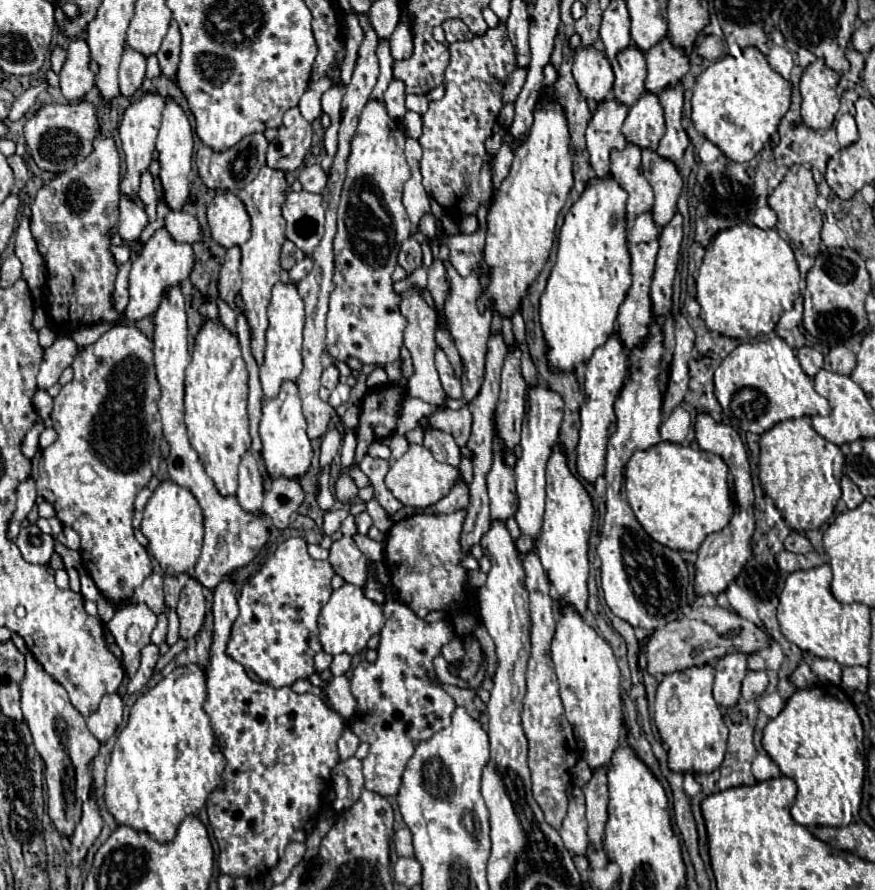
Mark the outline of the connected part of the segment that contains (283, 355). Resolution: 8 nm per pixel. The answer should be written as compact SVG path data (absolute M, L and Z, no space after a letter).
M276 283L272 289L272 301L268 307L270 327L266 331L266 353L260 367L260 383L266 399L274 399L280 393L284 379L296 381L302 371L302 329L304 329L304 303L296 291L296 285Z

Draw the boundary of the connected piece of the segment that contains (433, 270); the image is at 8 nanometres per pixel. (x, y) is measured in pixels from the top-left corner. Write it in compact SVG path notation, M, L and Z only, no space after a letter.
M440 259L434 261L432 267L428 269L428 285L426 287L434 299L434 307L440 311L440 329L446 329L442 307L444 307L444 299L448 295L448 285L446 285L446 271L444 271L444 265Z

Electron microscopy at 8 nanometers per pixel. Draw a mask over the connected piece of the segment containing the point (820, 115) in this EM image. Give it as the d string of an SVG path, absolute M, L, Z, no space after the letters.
M816 59L804 69L800 81L802 93L802 121L810 129L830 129L838 113L838 79L840 73L832 71L824 59Z

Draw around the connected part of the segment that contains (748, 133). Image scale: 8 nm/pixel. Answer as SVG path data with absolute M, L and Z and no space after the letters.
M748 47L742 59L726 55L698 75L692 95L692 123L728 159L750 161L778 131L778 123L790 107L790 93L790 81L768 65L766 55Z

